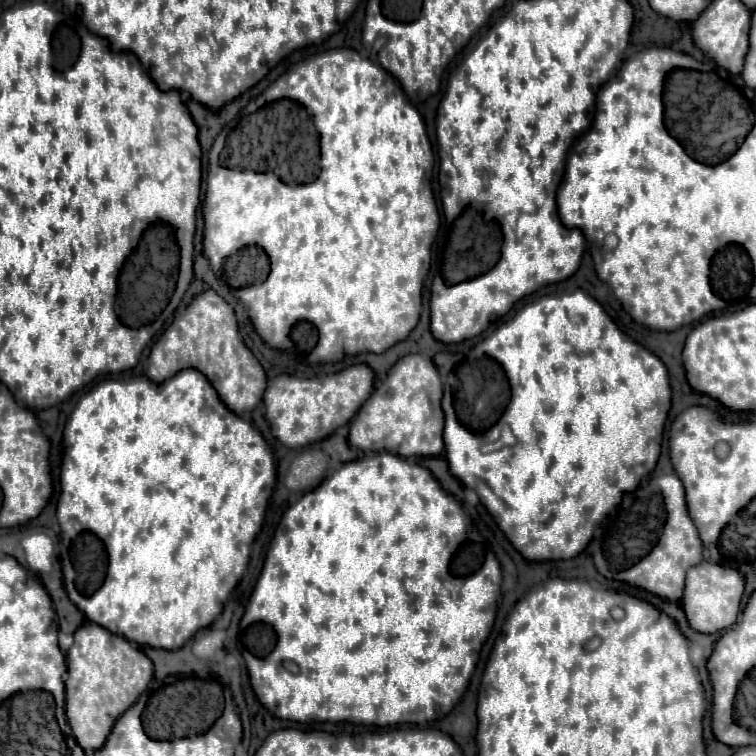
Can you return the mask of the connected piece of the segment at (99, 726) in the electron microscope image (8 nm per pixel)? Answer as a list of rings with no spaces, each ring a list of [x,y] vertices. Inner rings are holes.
[[[85,623],[75,631],[75,643],[67,655],[67,719],[73,729],[77,743],[85,751],[97,751],[103,747],[113,723],[121,713],[125,713],[137,697],[147,689],[153,679],[151,659],[137,647],[133,647],[125,637],[121,639],[121,667],[117,661],[117,637],[115,633],[99,627],[95,623]]]

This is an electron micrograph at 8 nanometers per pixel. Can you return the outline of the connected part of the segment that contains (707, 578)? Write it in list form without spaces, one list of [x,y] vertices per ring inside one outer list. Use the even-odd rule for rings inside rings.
[[[701,561],[687,571],[687,585],[683,595],[683,609],[687,613],[689,625],[699,633],[717,633],[735,623],[741,597],[745,591],[745,577],[727,565],[717,565],[711,561]]]

